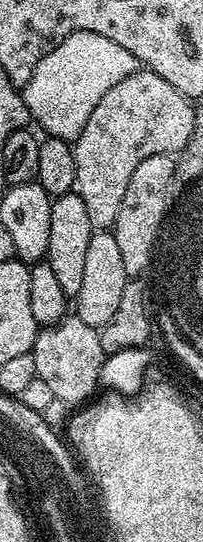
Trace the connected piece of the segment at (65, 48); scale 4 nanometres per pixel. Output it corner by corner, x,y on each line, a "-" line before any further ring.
94,31
71,33
41,59
30,75
30,83
22,87
28,116
45,129
47,136
74,143
82,135
82,127
86,127
94,107
102,103
102,95
137,72
134,55
126,47
118,47
114,39

